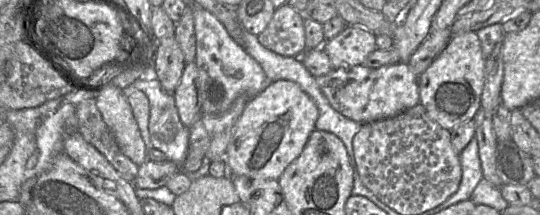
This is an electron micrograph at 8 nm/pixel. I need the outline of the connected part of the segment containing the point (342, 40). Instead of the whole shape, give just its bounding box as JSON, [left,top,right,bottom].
[322,25,377,68]

